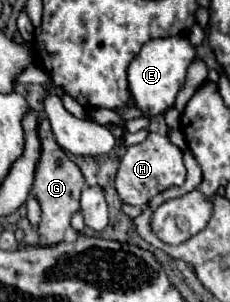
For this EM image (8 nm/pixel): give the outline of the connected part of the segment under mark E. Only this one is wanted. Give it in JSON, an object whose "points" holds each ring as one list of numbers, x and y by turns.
{"points":[[169,36,157,38,143,44,137,58,129,64,129,90,133,94,133,102,143,110,145,116,157,116,169,110,175,104,175,96,185,82,185,74,189,64,195,60,197,50,185,36]]}

